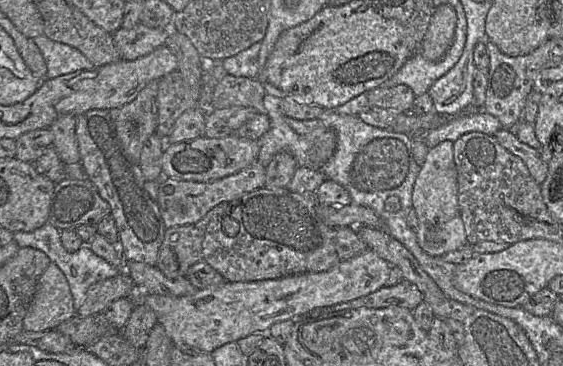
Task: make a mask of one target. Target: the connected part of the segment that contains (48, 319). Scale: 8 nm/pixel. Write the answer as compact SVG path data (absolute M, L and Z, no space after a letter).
M50 262L38 280L23 319L23 330L41 332L56 329L75 314L68 281L61 269Z

